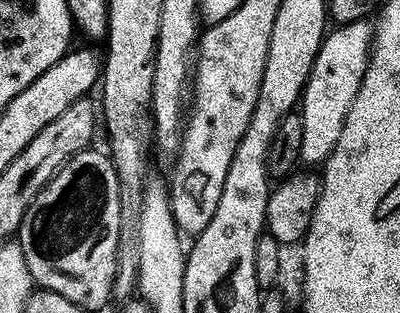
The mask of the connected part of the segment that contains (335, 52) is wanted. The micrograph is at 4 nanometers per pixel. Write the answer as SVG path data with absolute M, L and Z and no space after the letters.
M368 18L361 19L354 23L334 26L321 42L321 48L299 100L299 114L303 125L300 157L302 164L324 164L335 149L347 113L359 93L365 71L369 68L374 30L374 24Z

